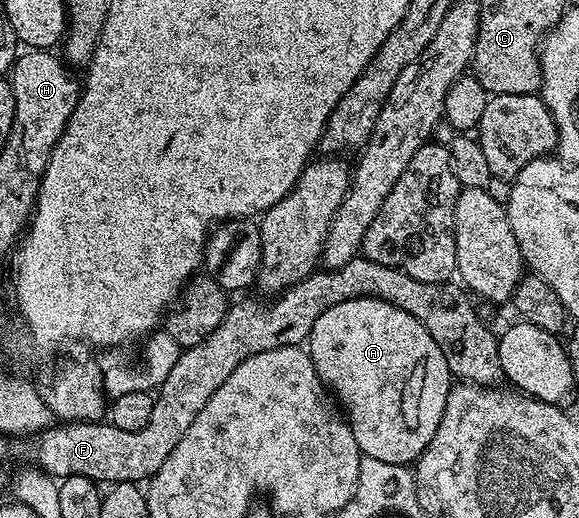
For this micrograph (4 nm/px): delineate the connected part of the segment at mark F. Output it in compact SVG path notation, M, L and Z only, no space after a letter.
M362 254L354 256L340 268L312 272L278 293L272 304L263 300L239 300L236 304L234 301L213 334L197 342L197 346L182 349L173 370L154 393L153 414L149 414L149 422L145 422L141 430L117 430L106 422L67 422L59 426L63 428L50 426L25 439L23 456L52 478L84 476L107 486L150 481L161 462L173 454L173 446L185 438L185 430L193 426L193 418L201 414L201 406L213 398L221 382L225 382L245 358L265 350L302 345L310 337L313 322L317 322L325 310L366 296L389 302L389 306L397 306L405 310L405 314L417 318L417 322L429 330L433 342L441 346L441 354L445 354L452 377L463 382L494 385L504 379L497 359L499 341L496 333L491 333L479 321L466 295L468 293L458 283L421 282L409 278L401 268L381 266Z

